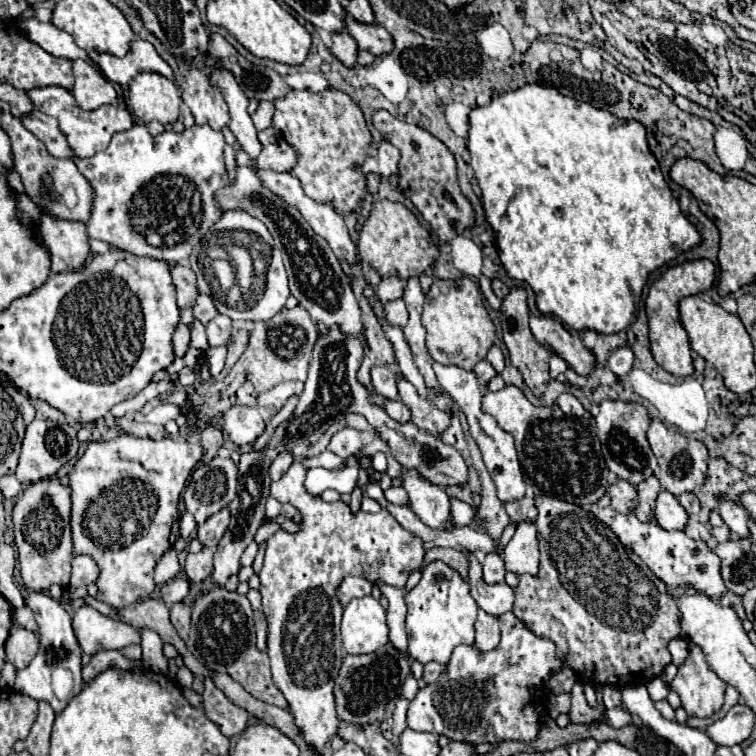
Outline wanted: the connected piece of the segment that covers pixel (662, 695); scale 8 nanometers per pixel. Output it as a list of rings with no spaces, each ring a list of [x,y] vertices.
[[[656,677],[656,679],[649,681],[646,684],[646,688],[650,698],[654,702],[666,699],[670,691],[669,687],[667,687],[667,684],[664,683],[660,677]]]

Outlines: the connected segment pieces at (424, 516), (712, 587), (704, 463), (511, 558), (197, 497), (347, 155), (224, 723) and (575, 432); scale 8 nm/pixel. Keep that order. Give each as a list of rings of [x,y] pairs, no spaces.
[[[404,469],[404,489],[410,497],[412,513],[430,529],[452,531],[454,523],[450,517],[450,501],[444,489],[426,485],[414,471]]]
[[[632,513],[616,515],[614,523],[610,525],[612,531],[618,535],[622,545],[630,547],[648,567],[650,571],[662,579],[668,587],[688,585],[698,593],[718,601],[726,595],[726,585],[720,573],[720,557],[708,549],[706,541],[694,541],[686,537],[684,531],[666,531],[654,523],[642,523]]]
[[[652,419],[648,427],[648,441],[650,447],[658,459],[658,471],[656,477],[660,481],[662,489],[668,489],[674,497],[680,497],[682,493],[696,491],[698,487],[704,485],[706,481],[706,471],[708,471],[708,449],[702,441],[690,439],[678,431],[670,431],[660,419]]]
[[[518,525],[514,537],[504,547],[504,565],[516,575],[538,575],[536,525]]]
[[[220,455],[194,469],[194,475],[184,491],[184,505],[186,511],[194,515],[198,525],[202,525],[222,507],[230,505],[230,501],[236,497],[236,479],[238,467],[232,463],[232,459]]]
[[[292,89],[286,93],[286,97],[274,99],[272,127],[286,143],[290,143],[298,151],[298,161],[290,169],[290,175],[302,183],[302,189],[310,199],[314,199],[316,203],[330,201],[340,215],[360,213],[362,203],[364,203],[364,195],[368,191],[366,173],[362,171],[362,165],[364,165],[366,157],[370,155],[368,149],[374,145],[374,139],[372,139],[372,133],[364,121],[360,107],[346,93],[336,91],[336,89],[328,89],[322,93]]]
[[[204,679],[204,713],[206,717],[218,725],[220,733],[226,737],[238,737],[244,727],[248,725],[250,715],[242,709],[238,709],[210,679]]]
[[[506,385],[482,399],[482,411],[492,415],[496,423],[514,437],[518,459],[522,463],[524,481],[532,495],[558,497],[574,505],[586,507],[604,497],[608,491],[608,469],[600,453],[600,441],[594,433],[594,417],[586,413],[580,421],[564,415],[554,407],[534,407],[518,387]]]

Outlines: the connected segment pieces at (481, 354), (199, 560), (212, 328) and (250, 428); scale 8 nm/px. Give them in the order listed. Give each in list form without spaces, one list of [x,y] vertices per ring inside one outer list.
[[[468,277],[434,281],[424,299],[422,325],[426,327],[430,357],[442,365],[456,365],[466,371],[472,371],[476,363],[486,359],[486,353],[496,339],[496,327],[484,307],[480,287]]]
[[[204,547],[198,553],[188,553],[186,563],[184,563],[184,571],[186,571],[186,577],[196,585],[206,581],[212,573],[212,549]]]
[[[226,315],[214,317],[206,325],[206,333],[208,333],[210,347],[222,347],[222,345],[226,347],[230,343],[230,335],[232,335],[232,319]]]
[[[232,407],[224,417],[224,431],[238,447],[252,445],[266,431],[266,423],[254,407]]]

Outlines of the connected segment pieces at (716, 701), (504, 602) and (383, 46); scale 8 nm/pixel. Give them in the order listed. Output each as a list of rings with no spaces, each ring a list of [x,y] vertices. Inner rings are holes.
[[[690,647],[688,659],[678,667],[678,675],[670,683],[682,699],[682,707],[692,717],[712,717],[724,703],[726,683],[706,665],[702,649]]]
[[[468,553],[468,583],[470,593],[480,609],[484,609],[492,617],[500,617],[512,611],[514,605],[514,591],[506,583],[488,585],[482,581],[482,567],[474,553]]]
[[[344,17],[344,29],[354,37],[358,49],[366,49],[372,55],[384,55],[392,51],[392,37],[388,31],[376,23],[360,23],[354,17]]]

